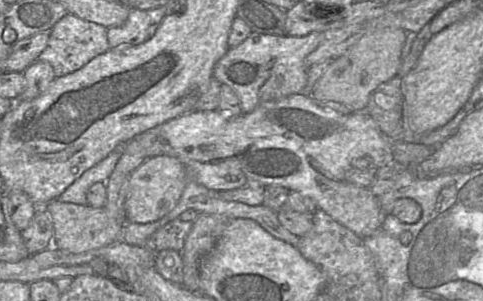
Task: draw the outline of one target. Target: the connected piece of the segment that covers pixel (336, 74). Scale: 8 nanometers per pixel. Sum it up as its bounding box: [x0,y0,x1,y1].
[311,28,406,111]

